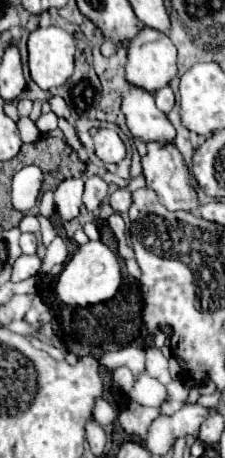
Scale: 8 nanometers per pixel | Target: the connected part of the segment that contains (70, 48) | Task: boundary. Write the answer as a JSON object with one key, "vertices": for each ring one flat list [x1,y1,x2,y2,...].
{"vertices":[[38,27,28,37,28,65,34,83,50,91,68,81,74,71,76,43,60,27]]}

